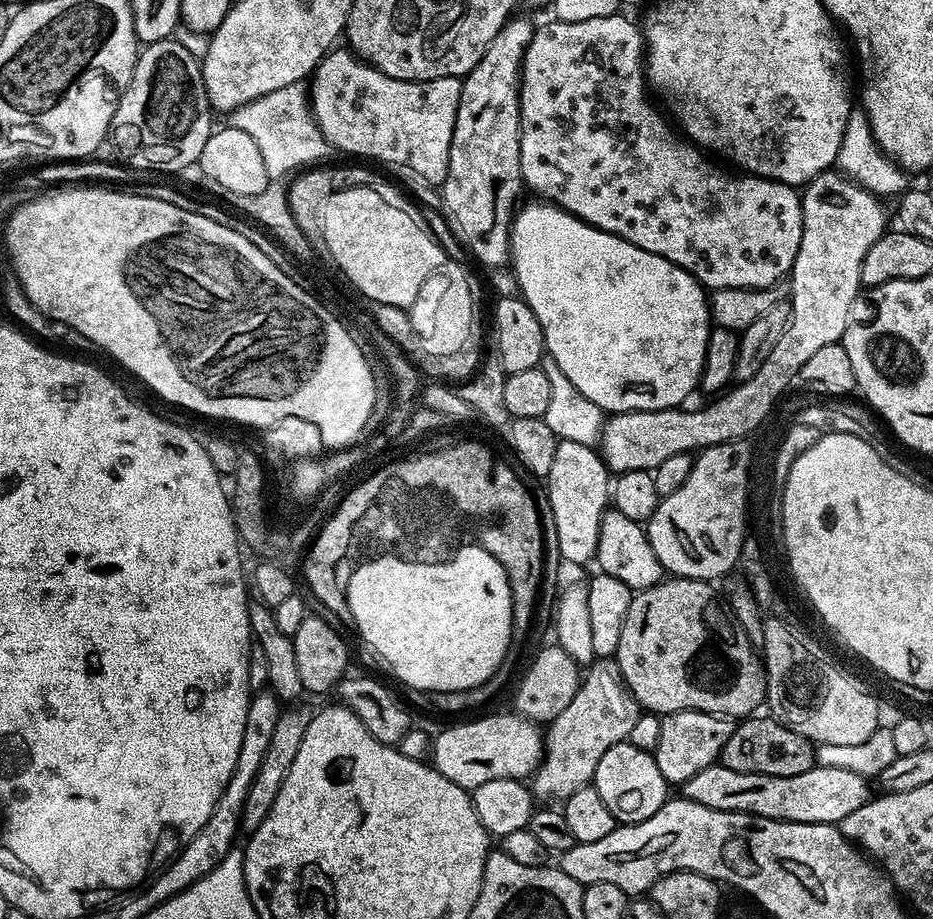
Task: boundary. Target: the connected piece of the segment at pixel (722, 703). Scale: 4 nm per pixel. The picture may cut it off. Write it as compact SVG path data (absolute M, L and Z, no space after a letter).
M673 575L633 595L615 654L620 676L648 714L702 711L748 718L766 700L761 653L747 640L707 580Z

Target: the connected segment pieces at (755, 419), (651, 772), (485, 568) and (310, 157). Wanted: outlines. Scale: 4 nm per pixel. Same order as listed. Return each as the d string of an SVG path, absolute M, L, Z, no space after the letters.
M829 170L818 174L807 184L802 192L802 242L798 246L798 254L794 258L794 266L790 273L792 280L792 316L788 320L786 330L782 330L782 338L774 346L774 350L762 362L758 374L749 380L741 380L735 386L721 391L719 395L705 406L704 410L686 410L685 407L667 408L658 411L620 412L611 415L603 425L600 439L600 453L614 474L633 472L642 469L655 471L658 465L668 457L688 454L718 443L730 443L732 440L743 441L751 432L756 432L764 424L764 419L772 412L772 407L780 400L780 395L787 390L800 375L802 365L815 354L821 346L839 344L844 339L846 322L850 318L850 306L854 306L857 296L862 291L860 267L862 258L866 258L870 246L878 242L878 238L886 231L884 225L884 208L881 197L870 190L858 186L839 170Z
M627 742L610 746L602 754L602 762L596 767L594 787L602 794L602 802L610 806L610 814L620 824L637 824L654 814L669 799L670 784L664 780L662 771L656 765L656 757L646 750Z
M468 548L457 557L454 565L445 567L404 567L396 560L382 560L373 567L361 568L360 573L353 570L351 582L346 586L347 608L352 615L355 631L360 631L360 640L369 644L373 650L389 663L391 675L396 675L408 688L417 688L420 692L431 694L436 691L461 692L476 688L479 684L485 684L491 676L497 675L501 670L500 663L508 652L508 643L514 640L514 629L512 627L512 599L510 598L510 584L506 578L506 570L502 566L493 563L484 552Z
M303 83L282 86L282 90L274 90L254 102L246 102L241 108L237 108L230 116L231 127L238 130L246 130L250 138L258 145L259 152L262 153L262 162L266 162L266 170L269 177L287 177L305 166L315 165L330 152L330 146L324 141L322 130L318 130L316 119L312 116L310 107L310 92Z

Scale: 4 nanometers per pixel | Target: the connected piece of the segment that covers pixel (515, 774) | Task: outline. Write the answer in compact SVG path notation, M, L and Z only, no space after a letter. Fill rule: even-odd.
M519 714L512 716L484 716L481 720L468 720L465 724L456 724L453 728L444 728L430 744L430 764L436 768L450 782L456 784L457 789L471 790L482 786L482 782L494 782L494 778L510 778L524 780L531 777L540 758L544 755L544 738L537 721L527 720Z

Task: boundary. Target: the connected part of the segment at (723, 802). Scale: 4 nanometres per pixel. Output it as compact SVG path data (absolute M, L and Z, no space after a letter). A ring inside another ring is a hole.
M719 762L704 767L682 785L683 797L710 806L716 811L744 812L786 823L839 825L840 820L858 810L870 799L869 781L854 770L815 767L806 774L767 776L739 773Z

